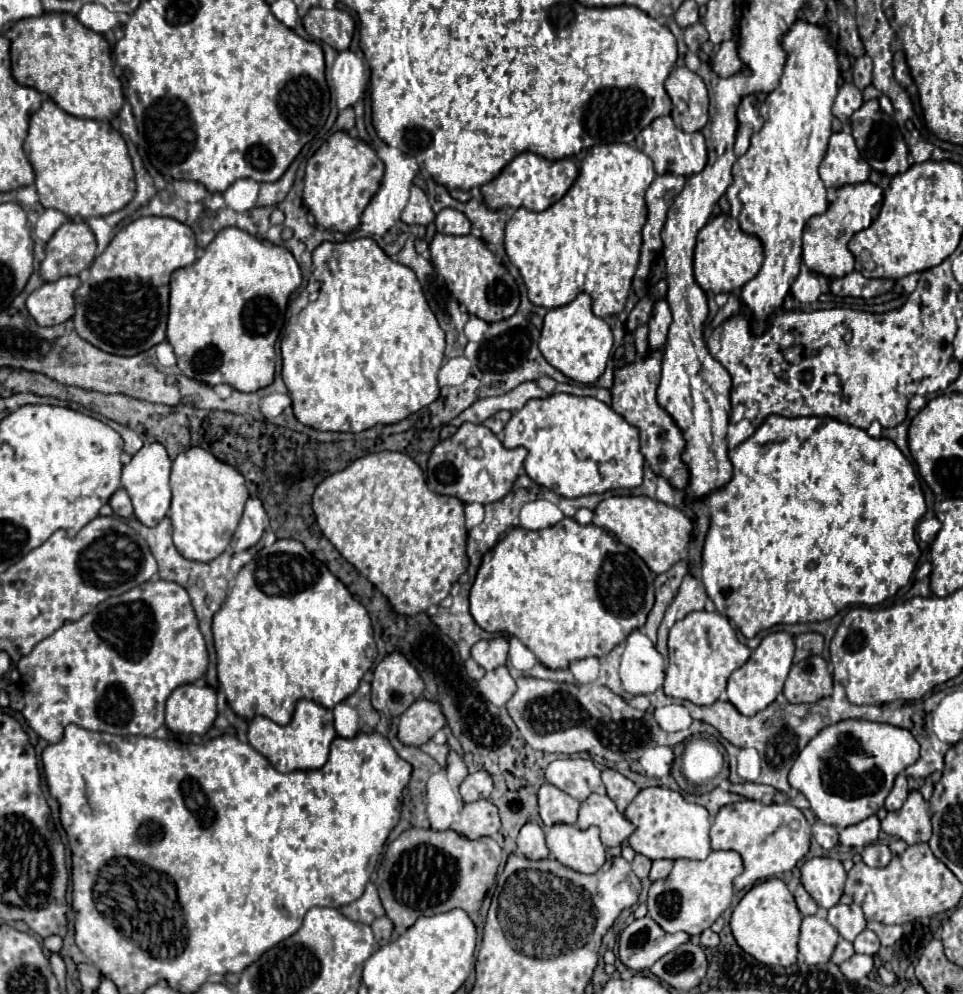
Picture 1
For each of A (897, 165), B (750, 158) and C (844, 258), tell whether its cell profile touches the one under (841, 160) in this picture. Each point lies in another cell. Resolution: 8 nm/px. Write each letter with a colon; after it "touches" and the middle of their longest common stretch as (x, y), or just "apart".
A: touches (859, 151)
B: touches (821, 161)
C: touches (852, 183)

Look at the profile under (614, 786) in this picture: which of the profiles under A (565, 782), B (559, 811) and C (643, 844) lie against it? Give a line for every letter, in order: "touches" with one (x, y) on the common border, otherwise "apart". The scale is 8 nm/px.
A: touches (603, 781)
B: apart
C: touches (631, 801)

